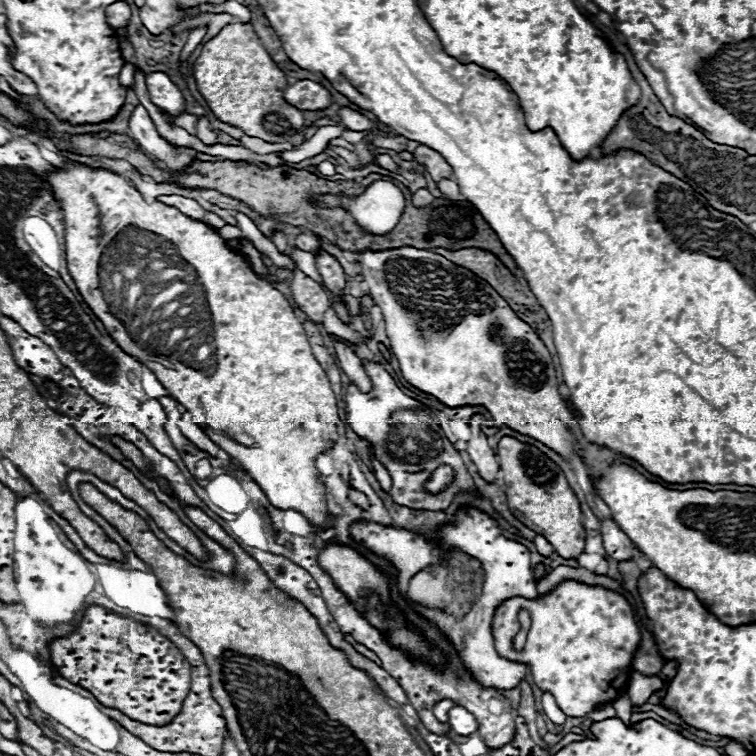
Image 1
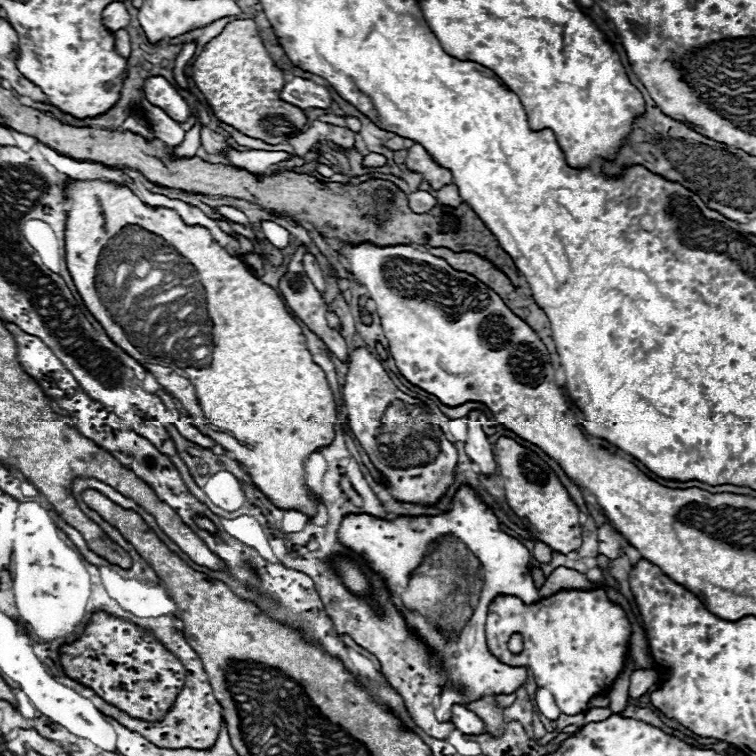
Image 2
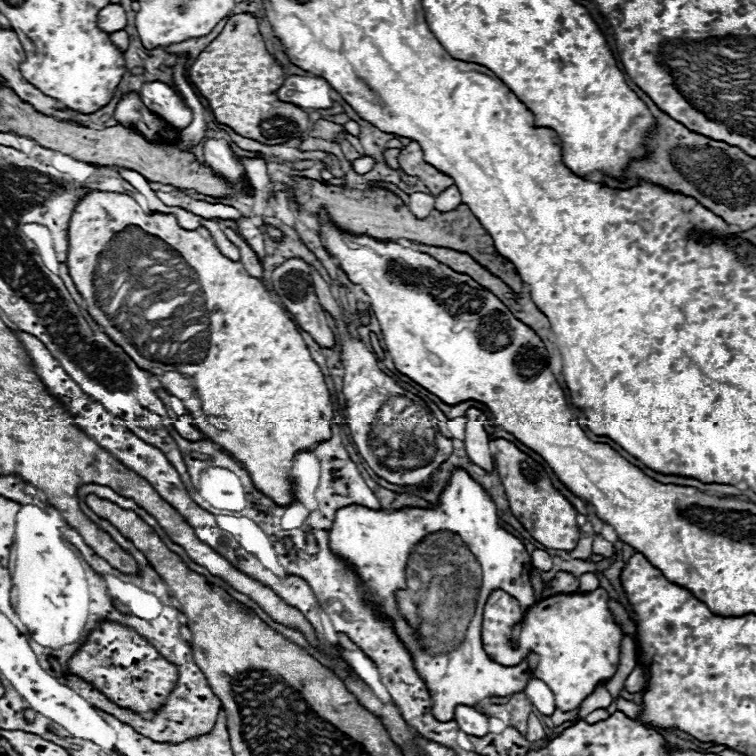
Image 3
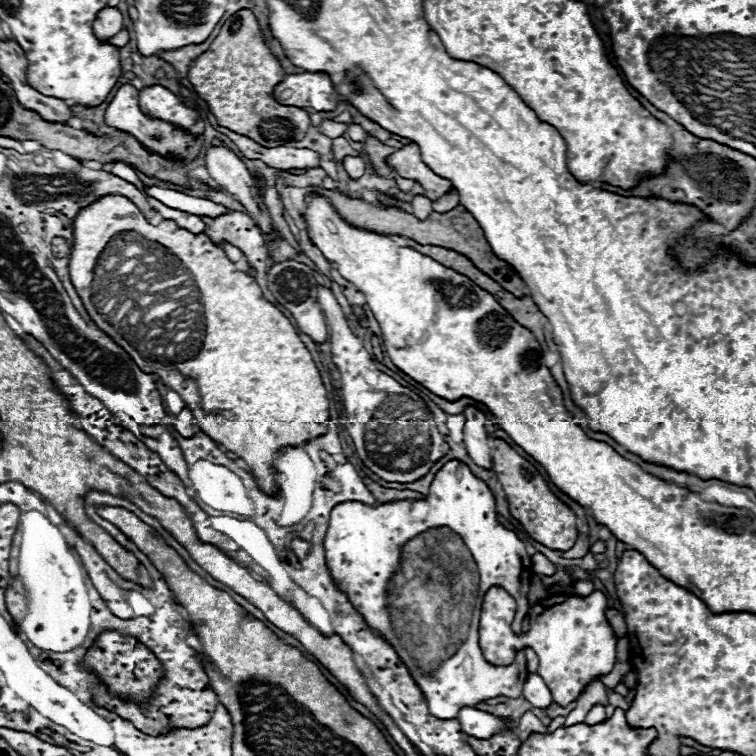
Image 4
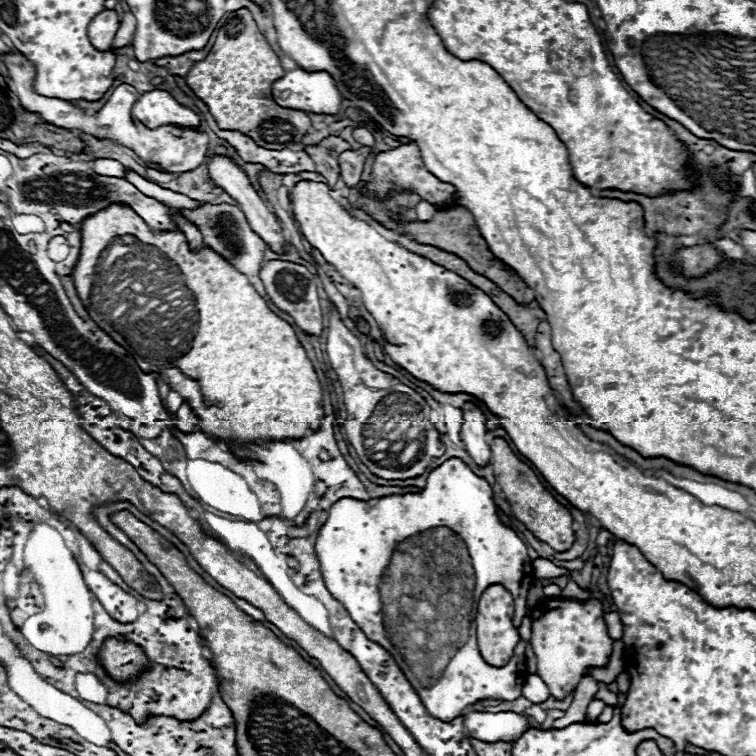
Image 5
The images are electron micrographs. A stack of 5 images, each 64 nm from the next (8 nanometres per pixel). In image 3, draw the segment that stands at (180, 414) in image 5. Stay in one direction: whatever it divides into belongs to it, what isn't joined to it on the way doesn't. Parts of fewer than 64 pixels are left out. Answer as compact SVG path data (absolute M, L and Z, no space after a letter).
M178 416L178 420L174 422L174 428L186 440L200 440L200 438L204 438L202 432L194 426L194 422L188 416Z

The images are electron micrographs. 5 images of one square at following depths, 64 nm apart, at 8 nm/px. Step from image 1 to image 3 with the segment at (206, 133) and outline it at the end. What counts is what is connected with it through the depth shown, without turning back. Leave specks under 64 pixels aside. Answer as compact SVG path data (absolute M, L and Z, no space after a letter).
M206 138L204 158L206 158L206 164L216 174L222 174L232 184L240 182L242 176L246 174L242 164L238 162L236 154L230 150L230 146L228 146L228 142L224 138Z

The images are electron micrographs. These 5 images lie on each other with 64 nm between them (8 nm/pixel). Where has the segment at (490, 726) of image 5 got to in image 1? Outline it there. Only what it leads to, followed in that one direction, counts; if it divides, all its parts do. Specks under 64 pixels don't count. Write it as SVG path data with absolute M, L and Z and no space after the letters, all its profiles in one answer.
M454 706L448 712L448 724L452 726L452 732L456 732L460 736L470 736L472 732L478 730L478 722L474 720L474 716L460 706Z

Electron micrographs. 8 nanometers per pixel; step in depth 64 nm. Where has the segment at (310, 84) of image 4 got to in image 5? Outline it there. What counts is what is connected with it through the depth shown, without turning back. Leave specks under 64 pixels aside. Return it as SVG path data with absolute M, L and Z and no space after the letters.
M296 68L272 84L272 98L282 108L314 114L336 114L342 96L328 72L306 72Z

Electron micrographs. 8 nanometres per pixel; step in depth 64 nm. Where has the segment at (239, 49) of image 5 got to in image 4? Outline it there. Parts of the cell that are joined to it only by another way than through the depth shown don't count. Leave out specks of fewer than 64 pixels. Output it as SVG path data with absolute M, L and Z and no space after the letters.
M240 10L224 22L210 48L200 54L188 70L196 94L204 98L218 124L260 142L266 148L302 140L310 128L308 112L296 106L282 106L274 98L274 86L284 80L280 62L270 54L260 34L258 20L250 10Z

